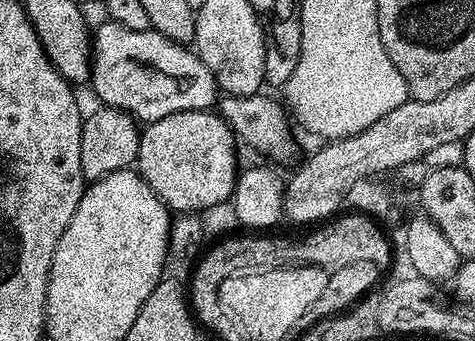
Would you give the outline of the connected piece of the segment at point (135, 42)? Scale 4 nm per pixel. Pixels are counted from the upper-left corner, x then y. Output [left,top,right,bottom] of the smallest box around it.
[90,19,218,122]

